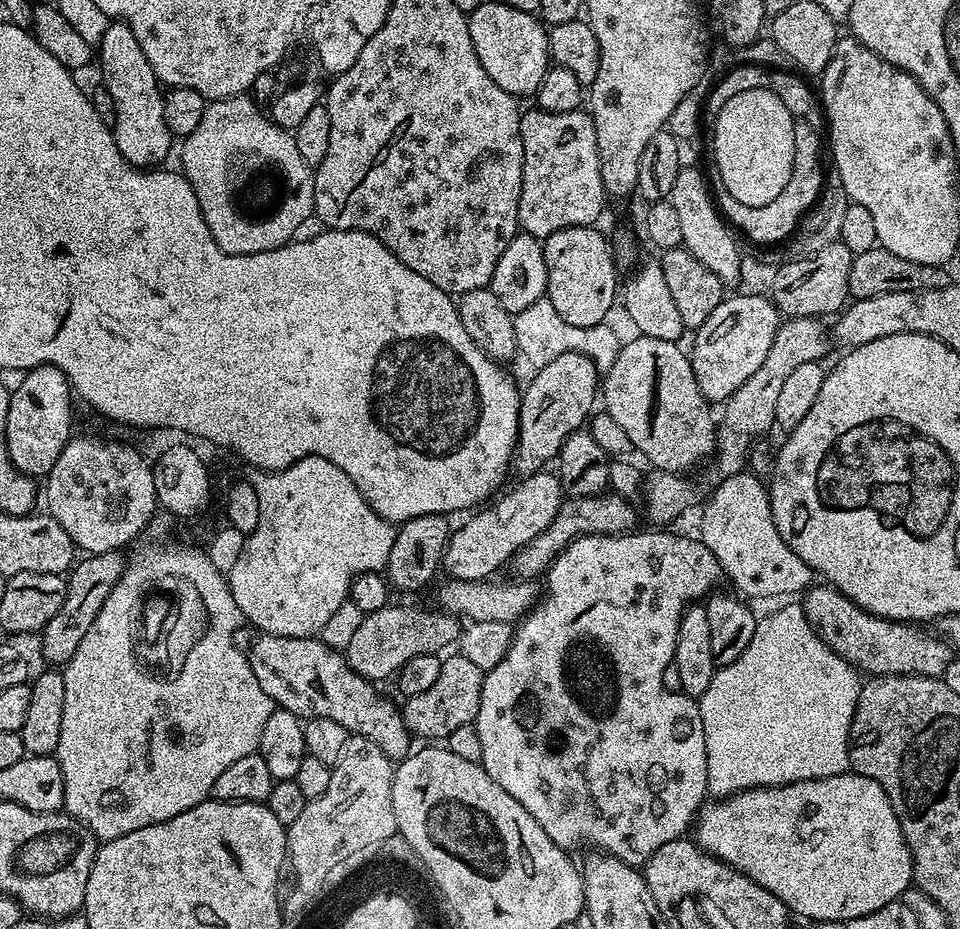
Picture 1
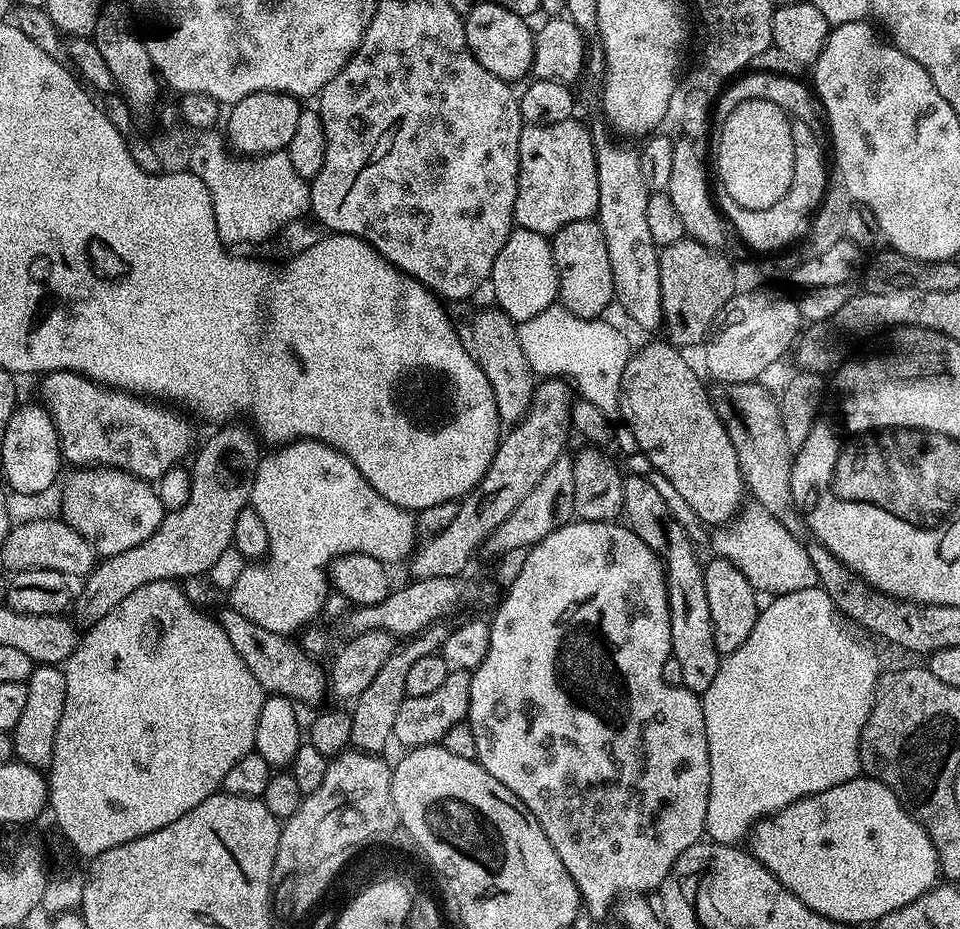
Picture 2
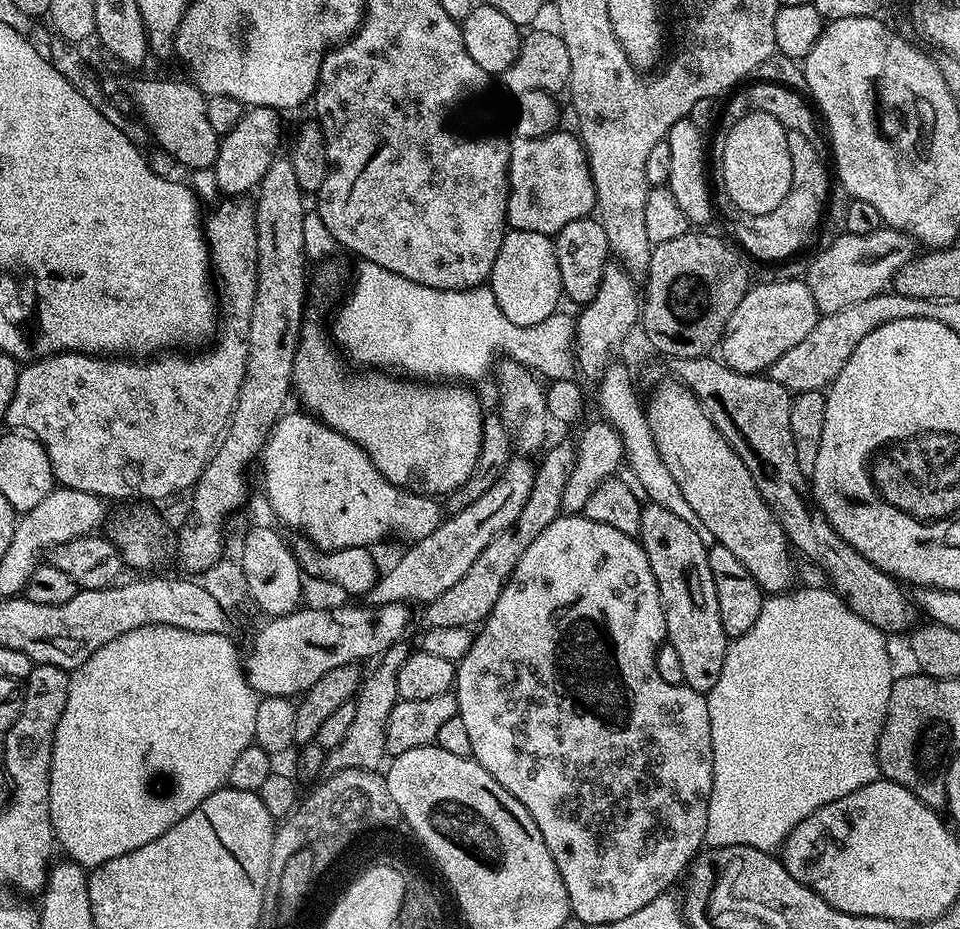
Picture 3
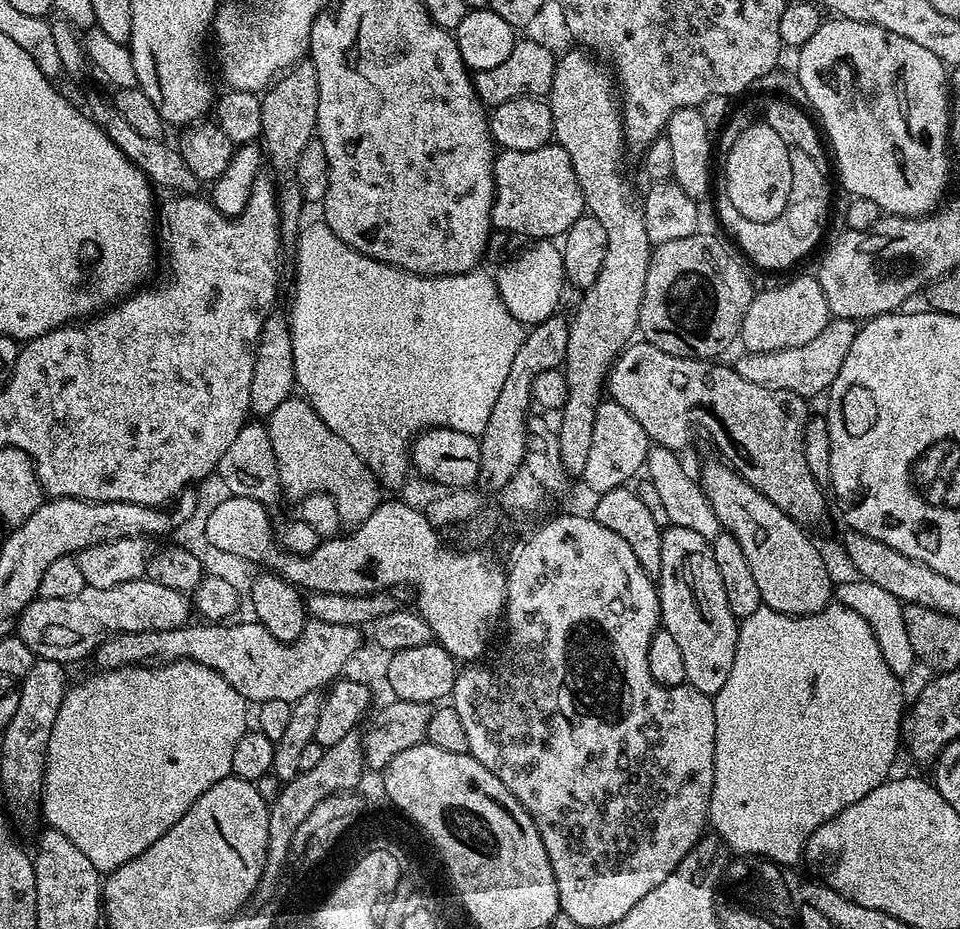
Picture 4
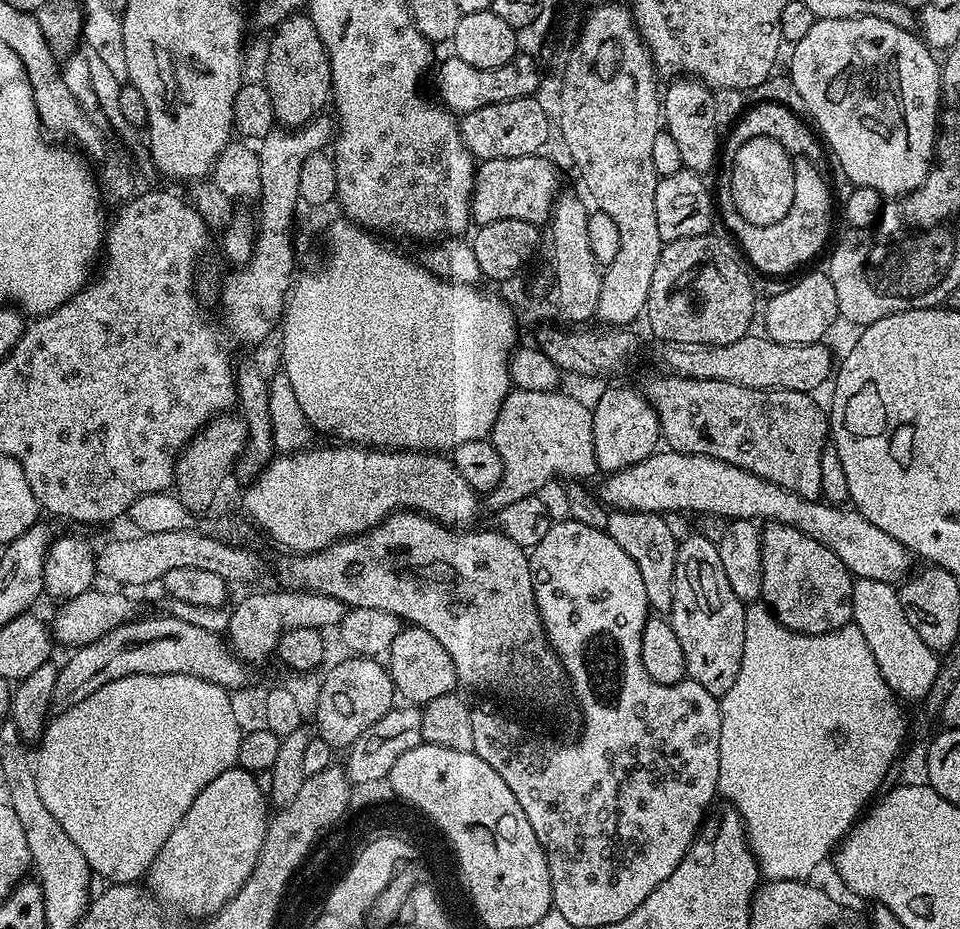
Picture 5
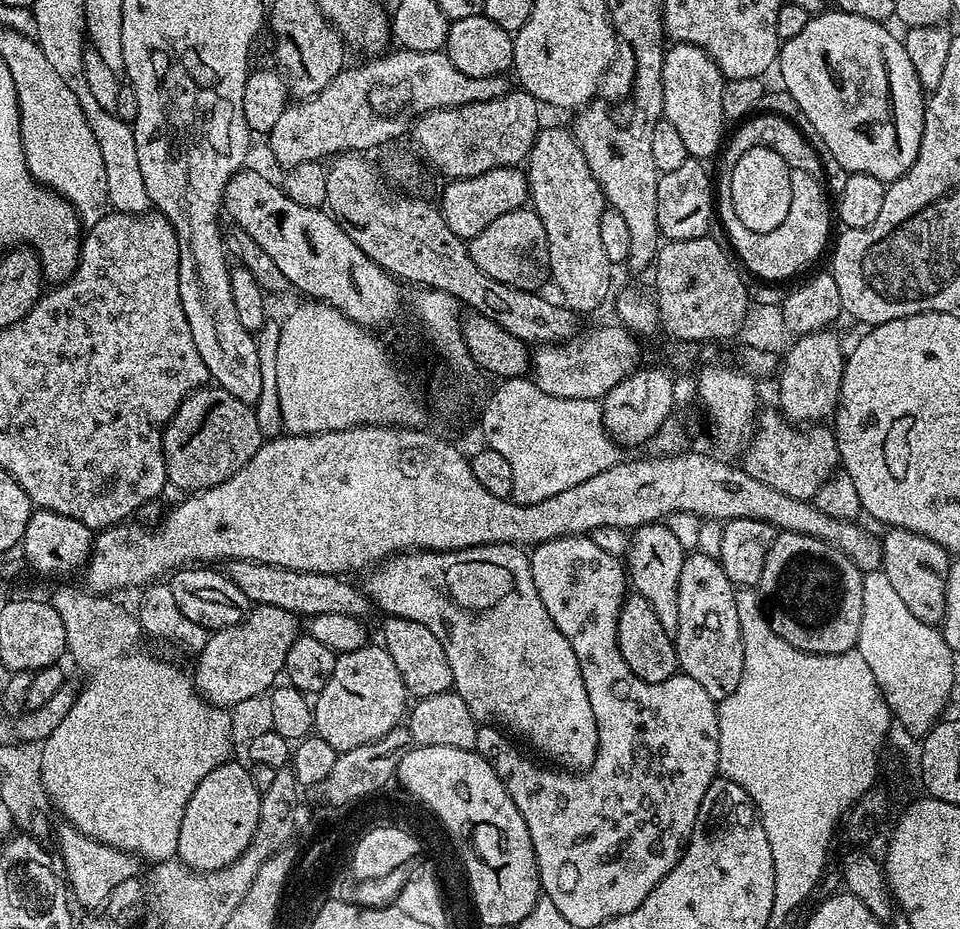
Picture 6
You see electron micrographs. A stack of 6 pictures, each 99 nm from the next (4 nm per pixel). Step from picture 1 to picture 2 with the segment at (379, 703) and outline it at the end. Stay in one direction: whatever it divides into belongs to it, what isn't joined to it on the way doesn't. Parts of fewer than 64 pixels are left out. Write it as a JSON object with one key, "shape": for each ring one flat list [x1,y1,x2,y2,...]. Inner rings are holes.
{"shape":[[225,607,225,612,218,616,219,622,226,630,226,638,230,638,230,646,238,650,238,658,246,662,250,674,258,678,265,693,274,696,284,696,297,705,316,704,326,696,326,672,315,664,313,657,305,652,295,639,283,636,270,630,262,630,262,626,254,626,242,614,238,614,232,607]]}

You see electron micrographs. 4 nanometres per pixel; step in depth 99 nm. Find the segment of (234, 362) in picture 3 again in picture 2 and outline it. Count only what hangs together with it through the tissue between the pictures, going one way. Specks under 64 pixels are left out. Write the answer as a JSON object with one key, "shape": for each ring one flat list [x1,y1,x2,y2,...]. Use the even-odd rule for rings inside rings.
{"shape":[[50,372,41,380,44,381,40,384,39,403,48,411,58,430,61,457,67,463,69,460,72,466,120,468,134,474,139,480,157,482,171,468,183,465,189,459,193,451,192,424,183,416,183,411,164,402,149,402,135,394,96,384,77,372]]}

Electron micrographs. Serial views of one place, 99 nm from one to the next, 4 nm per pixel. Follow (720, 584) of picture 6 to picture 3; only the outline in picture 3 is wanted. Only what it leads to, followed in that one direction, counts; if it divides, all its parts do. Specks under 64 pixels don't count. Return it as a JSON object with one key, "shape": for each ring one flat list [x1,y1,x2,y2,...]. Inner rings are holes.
{"shape":[[651,502,645,503,642,507,642,526,638,539,644,547,644,553,650,562,650,570,654,574,654,582,660,591,666,622,666,640,678,653,684,683,695,692,707,694,722,675,722,662,726,662,726,650,730,643,730,637,722,628,722,617,718,611,718,590,714,586,714,576,710,572,708,548,702,544,702,539,689,523,678,518,673,511]]}

